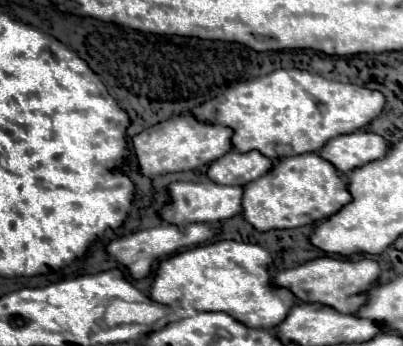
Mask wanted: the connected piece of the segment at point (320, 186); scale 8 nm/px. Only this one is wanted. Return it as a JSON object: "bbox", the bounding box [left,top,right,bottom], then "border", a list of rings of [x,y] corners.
{"bbox":[242,153,350,231],"border":[[[304,153],[278,159],[266,175],[244,185],[242,215],[258,231],[292,229],[330,217],[350,199],[346,181],[332,165],[316,153]]]}

